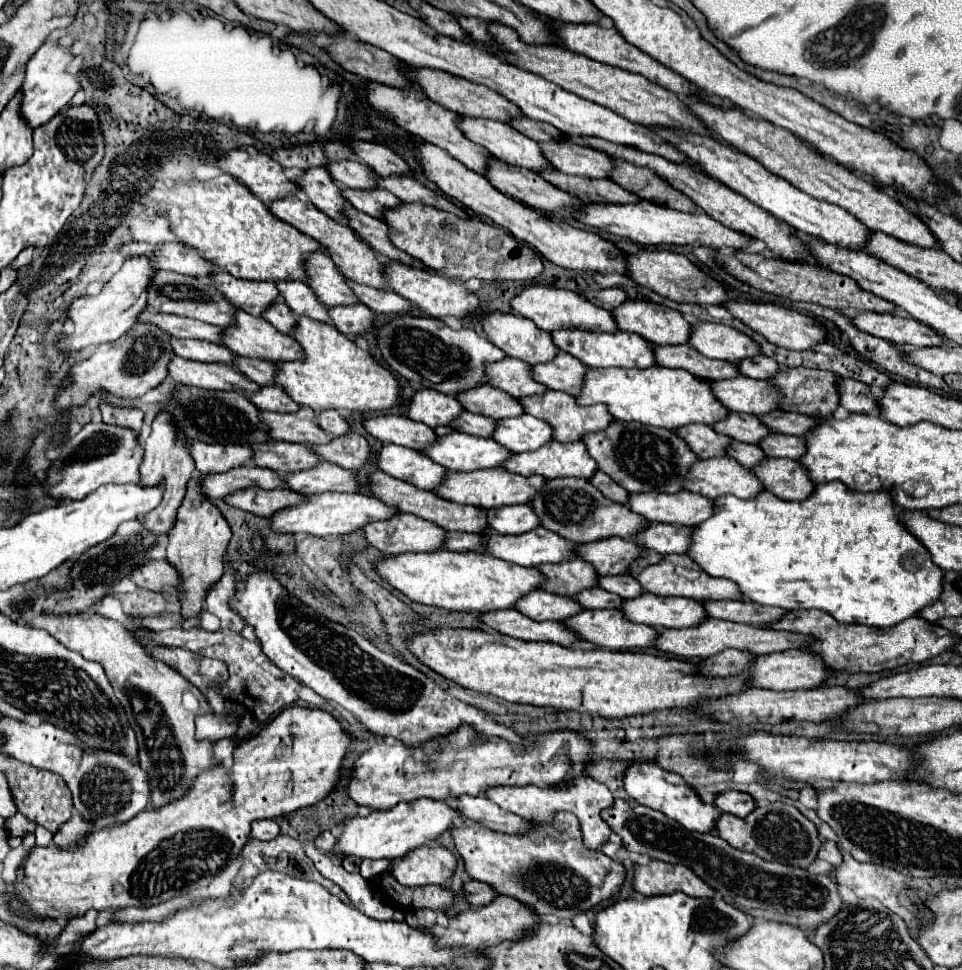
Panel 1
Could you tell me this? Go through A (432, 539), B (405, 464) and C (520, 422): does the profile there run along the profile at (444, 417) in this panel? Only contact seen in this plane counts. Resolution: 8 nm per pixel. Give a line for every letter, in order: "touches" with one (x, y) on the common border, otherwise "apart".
A: apart
B: apart
C: apart

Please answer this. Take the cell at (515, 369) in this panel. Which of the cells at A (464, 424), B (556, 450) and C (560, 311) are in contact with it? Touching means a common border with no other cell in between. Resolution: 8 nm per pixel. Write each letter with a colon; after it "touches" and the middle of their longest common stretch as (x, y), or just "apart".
A: apart
B: apart
C: apart

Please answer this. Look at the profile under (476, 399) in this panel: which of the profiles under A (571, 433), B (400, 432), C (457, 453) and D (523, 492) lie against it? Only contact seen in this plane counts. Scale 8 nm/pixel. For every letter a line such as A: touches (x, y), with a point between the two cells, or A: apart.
A: touches (522, 405)
B: apart
C: apart
D: apart

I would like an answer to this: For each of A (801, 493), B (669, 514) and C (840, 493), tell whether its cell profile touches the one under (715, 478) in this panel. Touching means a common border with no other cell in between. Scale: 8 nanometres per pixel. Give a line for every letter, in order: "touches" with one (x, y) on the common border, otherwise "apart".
A: touches (759, 479)
B: touches (698, 494)
C: touches (738, 496)

